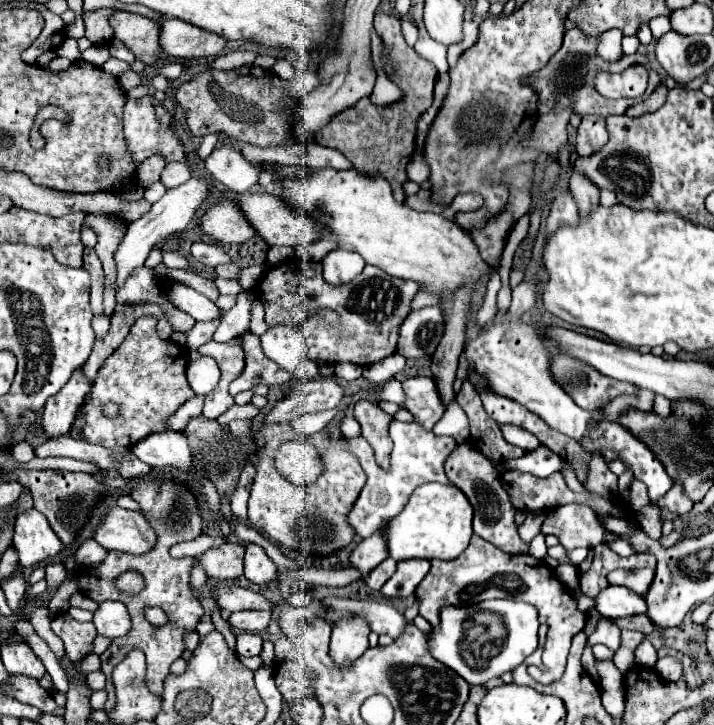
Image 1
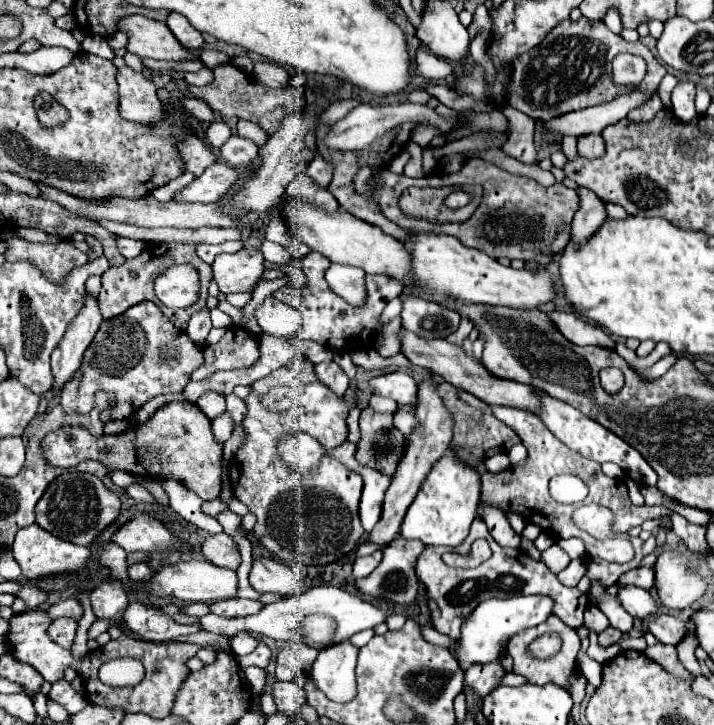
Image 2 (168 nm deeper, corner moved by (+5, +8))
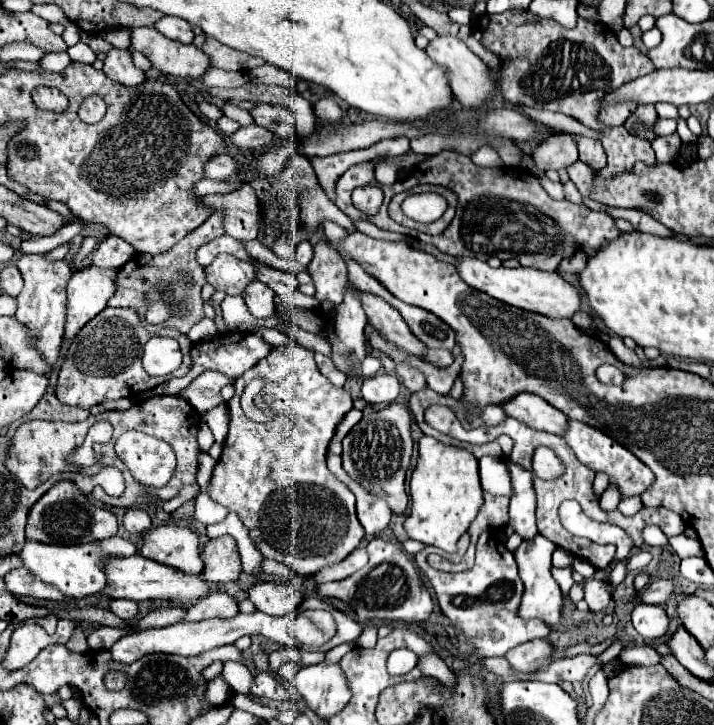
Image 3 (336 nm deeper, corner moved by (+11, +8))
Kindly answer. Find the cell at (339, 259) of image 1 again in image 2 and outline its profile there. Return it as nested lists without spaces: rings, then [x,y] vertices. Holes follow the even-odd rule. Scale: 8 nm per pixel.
[[[331,263],[331,267],[325,271],[325,279],[329,287],[341,295],[351,305],[363,305],[365,299],[365,273],[359,271],[359,267]]]

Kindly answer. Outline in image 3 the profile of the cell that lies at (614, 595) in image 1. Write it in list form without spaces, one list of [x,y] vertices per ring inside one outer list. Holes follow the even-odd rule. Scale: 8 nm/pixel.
[[[635,605],[631,619],[637,633],[649,641],[663,639],[669,631],[669,617],[659,605]]]

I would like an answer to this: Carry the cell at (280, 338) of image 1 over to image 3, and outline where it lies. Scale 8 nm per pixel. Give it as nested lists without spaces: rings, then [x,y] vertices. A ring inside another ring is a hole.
[[[251,281],[243,291],[243,299],[245,299],[251,315],[257,319],[265,319],[275,313],[273,289],[265,287],[265,283],[261,283],[261,281]]]

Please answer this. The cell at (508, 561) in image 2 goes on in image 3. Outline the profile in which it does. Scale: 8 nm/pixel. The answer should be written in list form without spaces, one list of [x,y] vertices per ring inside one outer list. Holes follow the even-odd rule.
[[[491,533],[479,537],[479,549],[473,569],[461,573],[437,571],[427,563],[427,555],[433,547],[425,547],[415,555],[417,567],[427,575],[435,589],[435,597],[445,617],[475,645],[477,653],[483,657],[503,657],[509,649],[527,643],[537,637],[547,637],[547,625],[541,621],[521,621],[519,603],[523,595],[523,581],[517,573],[515,557],[505,549],[505,545]]]

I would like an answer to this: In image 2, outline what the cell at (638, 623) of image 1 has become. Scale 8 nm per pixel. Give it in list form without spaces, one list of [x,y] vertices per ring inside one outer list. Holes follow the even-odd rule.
[[[655,615],[649,621],[649,631],[661,641],[661,643],[669,643],[669,645],[677,645],[685,633],[687,633],[687,625],[671,615]]]

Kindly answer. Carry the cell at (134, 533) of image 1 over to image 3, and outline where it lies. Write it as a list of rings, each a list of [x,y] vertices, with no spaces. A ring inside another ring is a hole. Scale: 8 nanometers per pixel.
[[[163,525],[151,529],[143,539],[141,555],[167,567],[179,569],[187,575],[201,575],[205,567],[199,555],[197,535],[177,525]]]

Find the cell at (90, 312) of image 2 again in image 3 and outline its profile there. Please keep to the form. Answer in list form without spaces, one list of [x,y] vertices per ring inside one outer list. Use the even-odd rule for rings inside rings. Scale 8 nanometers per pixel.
[[[89,265],[73,273],[67,283],[65,339],[73,339],[87,321],[107,307],[107,301],[117,291],[117,271]]]

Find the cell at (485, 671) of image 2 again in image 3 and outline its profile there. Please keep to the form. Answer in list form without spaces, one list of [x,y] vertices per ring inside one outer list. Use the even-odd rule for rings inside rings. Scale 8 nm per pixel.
[[[533,639],[529,643],[523,643],[519,647],[513,647],[513,651],[509,651],[505,657],[509,659],[509,663],[513,665],[515,671],[533,673],[553,653],[555,653],[555,649],[553,649],[553,643],[551,641],[547,641],[547,639]]]

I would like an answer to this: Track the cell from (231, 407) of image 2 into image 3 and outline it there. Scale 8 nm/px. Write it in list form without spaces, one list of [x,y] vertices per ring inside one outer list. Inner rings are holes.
[[[221,403],[219,407],[215,407],[209,413],[203,413],[203,421],[211,427],[215,441],[223,443],[225,441],[225,431],[229,429],[229,411],[225,411],[225,403]]]

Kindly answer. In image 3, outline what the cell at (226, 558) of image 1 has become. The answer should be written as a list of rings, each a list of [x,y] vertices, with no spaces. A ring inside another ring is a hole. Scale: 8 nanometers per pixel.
[[[223,535],[209,539],[201,553],[201,559],[205,563],[203,579],[209,583],[229,583],[237,581],[241,575],[241,559],[233,537]]]

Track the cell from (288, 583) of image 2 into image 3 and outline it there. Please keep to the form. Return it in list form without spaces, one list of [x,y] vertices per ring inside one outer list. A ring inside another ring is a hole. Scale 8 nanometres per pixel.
[[[259,583],[251,587],[249,599],[257,607],[257,611],[263,611],[271,617],[283,617],[287,613],[293,613],[303,601],[301,593],[285,583]]]

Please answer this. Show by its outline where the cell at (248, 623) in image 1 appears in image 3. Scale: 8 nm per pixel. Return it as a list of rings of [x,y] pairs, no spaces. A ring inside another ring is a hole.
[[[211,593],[199,599],[193,607],[187,609],[183,621],[203,621],[203,619],[231,619],[237,615],[237,601],[227,593]]]

